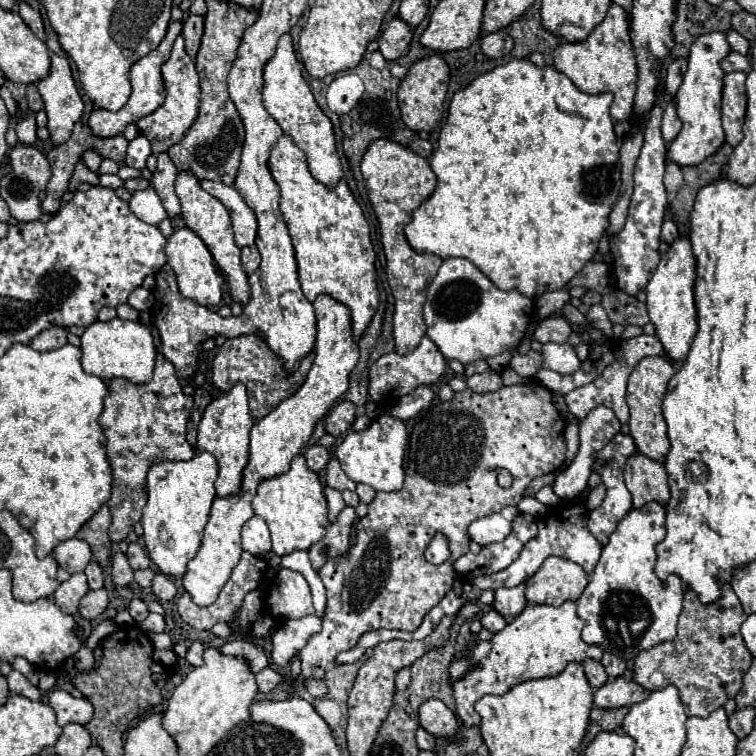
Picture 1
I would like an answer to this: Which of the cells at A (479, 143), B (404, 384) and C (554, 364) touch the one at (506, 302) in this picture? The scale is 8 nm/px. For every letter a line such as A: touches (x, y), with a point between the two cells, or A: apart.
A: touches (488, 277)
B: touches (437, 347)
C: apart

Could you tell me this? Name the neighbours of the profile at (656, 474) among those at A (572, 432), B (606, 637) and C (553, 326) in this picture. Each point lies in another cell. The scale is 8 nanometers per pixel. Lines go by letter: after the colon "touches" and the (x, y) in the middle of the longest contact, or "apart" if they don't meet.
A: apart
B: touches (649, 501)
C: apart

